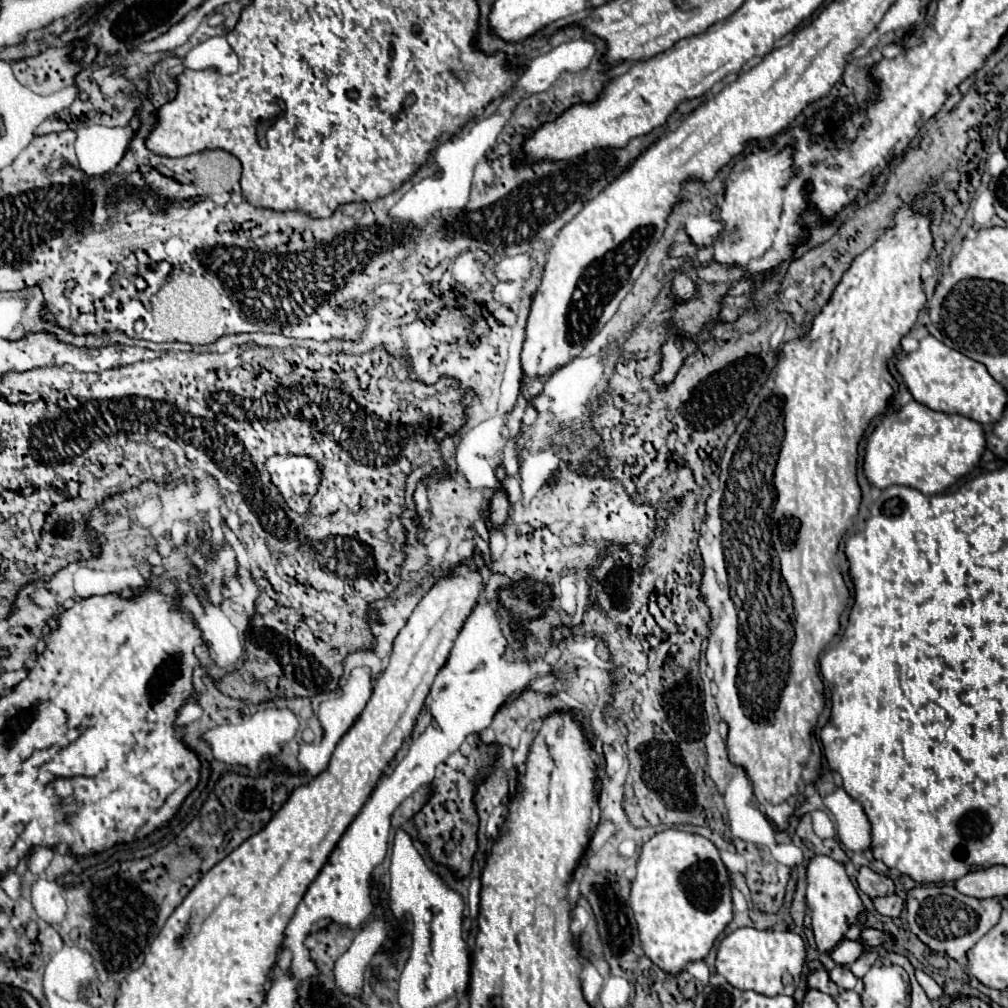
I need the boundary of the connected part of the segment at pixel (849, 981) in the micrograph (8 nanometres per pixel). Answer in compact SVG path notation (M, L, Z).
M836 965L836 967L830 971L830 979L832 979L838 987L842 987L842 989L854 989L854 985L856 985L856 981L858 981L858 977L856 977L848 967L844 967L844 965Z

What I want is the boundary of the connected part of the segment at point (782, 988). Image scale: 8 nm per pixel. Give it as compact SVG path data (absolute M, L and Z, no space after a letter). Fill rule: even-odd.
M744 927L722 939L716 955L716 973L738 989L752 989L762 995L794 995L802 981L804 961L806 945L798 933Z

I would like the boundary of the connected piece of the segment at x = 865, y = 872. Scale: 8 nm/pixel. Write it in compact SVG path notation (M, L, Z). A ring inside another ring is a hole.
M862 867L858 873L858 885L860 889L870 897L880 897L880 895L892 895L894 893L894 883L886 875L874 873L870 867Z

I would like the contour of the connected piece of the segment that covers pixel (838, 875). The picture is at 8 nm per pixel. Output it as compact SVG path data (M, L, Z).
M816 855L808 865L808 891L806 891L808 909L812 913L812 931L816 937L816 947L820 953L830 953L846 935L850 925L858 923L858 915L864 911L864 905L846 875L842 863L826 855Z

